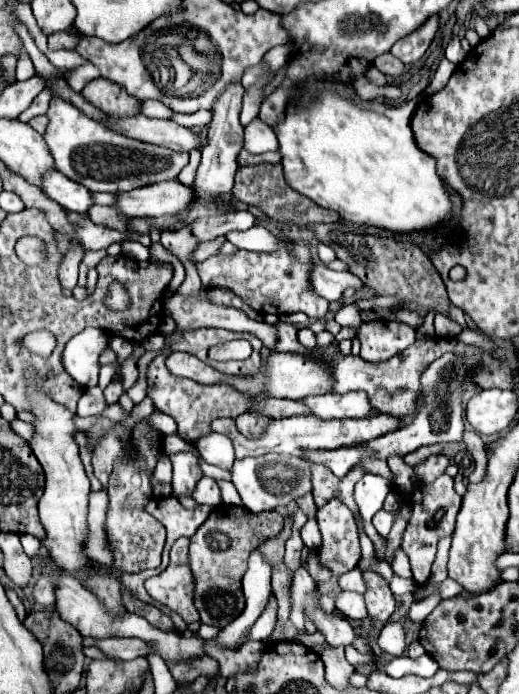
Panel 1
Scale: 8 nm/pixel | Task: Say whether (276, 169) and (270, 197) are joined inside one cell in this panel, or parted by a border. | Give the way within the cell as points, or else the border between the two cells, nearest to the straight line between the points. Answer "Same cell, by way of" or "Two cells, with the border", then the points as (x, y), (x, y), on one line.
Same cell, by way of (273, 183)

